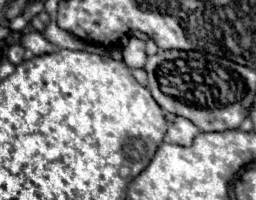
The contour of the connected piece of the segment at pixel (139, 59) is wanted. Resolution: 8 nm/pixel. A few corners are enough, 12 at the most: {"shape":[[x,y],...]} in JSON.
{"shape":[[138,38],[122,48],[128,68],[144,68],[144,42]]}

